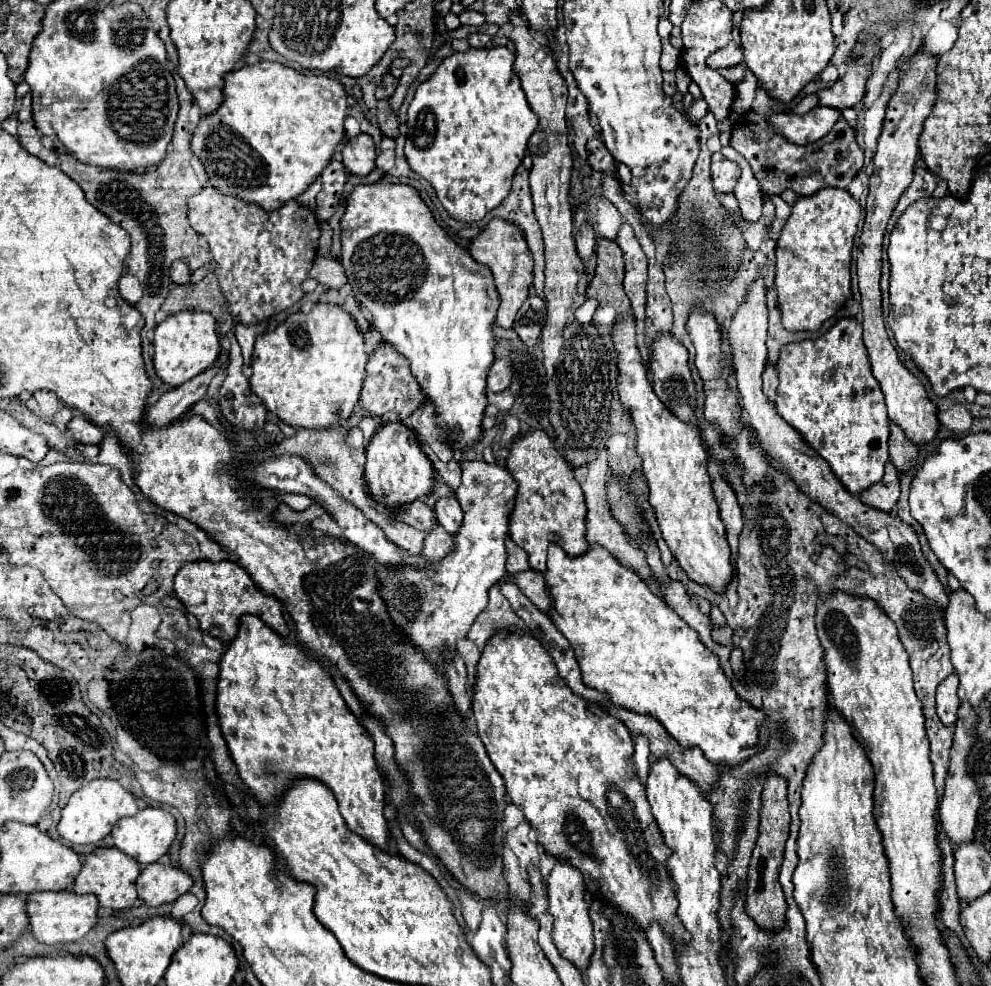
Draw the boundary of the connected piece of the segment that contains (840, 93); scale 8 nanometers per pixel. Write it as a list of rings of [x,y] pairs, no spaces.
[[[868,42],[864,46],[864,50],[860,52],[858,60],[852,60],[852,64],[848,66],[844,78],[840,78],[832,86],[816,92],[818,106],[842,110],[842,108],[860,104],[862,96],[866,92],[866,80],[872,74],[874,58],[878,58],[878,52],[874,52],[874,42]]]

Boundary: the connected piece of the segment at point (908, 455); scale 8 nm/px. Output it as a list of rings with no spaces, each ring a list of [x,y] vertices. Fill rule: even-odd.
[[[892,424],[892,434],[890,434],[890,460],[894,462],[900,474],[910,472],[910,468],[918,460],[918,450],[904,438],[904,432],[896,424]]]

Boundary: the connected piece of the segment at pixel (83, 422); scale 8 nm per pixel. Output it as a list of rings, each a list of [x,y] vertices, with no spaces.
[[[80,414],[70,420],[68,428],[72,430],[74,440],[80,442],[80,444],[98,444],[102,440],[102,436],[104,436],[100,426],[96,426],[94,422],[90,422],[88,418],[84,418]]]

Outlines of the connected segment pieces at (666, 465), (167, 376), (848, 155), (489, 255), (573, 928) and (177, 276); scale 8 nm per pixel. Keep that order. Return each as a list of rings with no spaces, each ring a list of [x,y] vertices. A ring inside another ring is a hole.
[[[624,316],[614,326],[612,336],[618,348],[618,394],[622,404],[630,410],[636,426],[636,452],[644,460],[642,472],[650,486],[650,504],[656,512],[662,538],[690,580],[714,590],[716,594],[724,594],[728,584],[734,580],[734,566],[720,510],[712,494],[712,482],[706,472],[708,452],[704,450],[700,430],[676,420],[674,414],[668,414],[666,406],[662,406],[654,394],[636,348],[634,318]]]
[[[186,310],[178,314],[170,314],[164,322],[160,322],[154,328],[154,370],[160,376],[160,380],[166,386],[182,386],[190,378],[204,372],[208,366],[214,364],[218,358],[220,346],[218,346],[218,332],[216,332],[216,320],[208,312],[192,312]]]
[[[748,112],[740,120],[736,120],[730,146],[750,162],[754,176],[760,178],[762,190],[768,196],[780,194],[786,188],[794,190],[798,196],[810,196],[826,186],[846,188],[864,164],[864,150],[858,146],[856,134],[850,128],[850,124],[844,120],[844,116],[840,116],[834,128],[818,142],[796,146],[786,142],[786,138],[780,138],[780,134],[774,134],[766,126],[764,116]]]
[[[492,218],[486,224],[486,228],[470,242],[470,254],[480,264],[486,264],[492,270],[496,292],[498,292],[498,298],[500,298],[500,308],[498,308],[496,322],[502,328],[512,328],[512,322],[516,318],[518,308],[528,298],[528,290],[532,286],[532,268],[534,268],[532,250],[528,248],[522,230],[518,230],[512,222],[506,222],[502,218]]]
[[[558,860],[550,878],[548,878],[548,906],[550,914],[554,916],[554,942],[564,958],[568,958],[578,970],[586,970],[590,954],[594,950],[594,936],[592,936],[592,922],[588,916],[588,902],[584,900],[584,878],[574,866],[566,860]]]
[[[178,260],[178,262],[174,262],[172,268],[170,268],[170,278],[172,278],[174,284],[186,286],[186,284],[190,282],[190,268],[188,268],[182,260]]]

